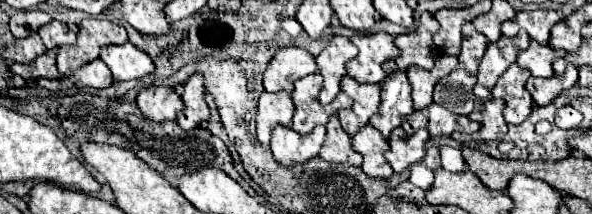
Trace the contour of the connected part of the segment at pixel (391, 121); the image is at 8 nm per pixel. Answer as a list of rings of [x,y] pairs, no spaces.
[[[393,70],[379,86],[381,86],[381,106],[377,114],[371,116],[369,124],[373,124],[385,138],[389,138],[391,130],[401,126],[401,118],[413,112],[411,84],[407,80],[405,70]]]

